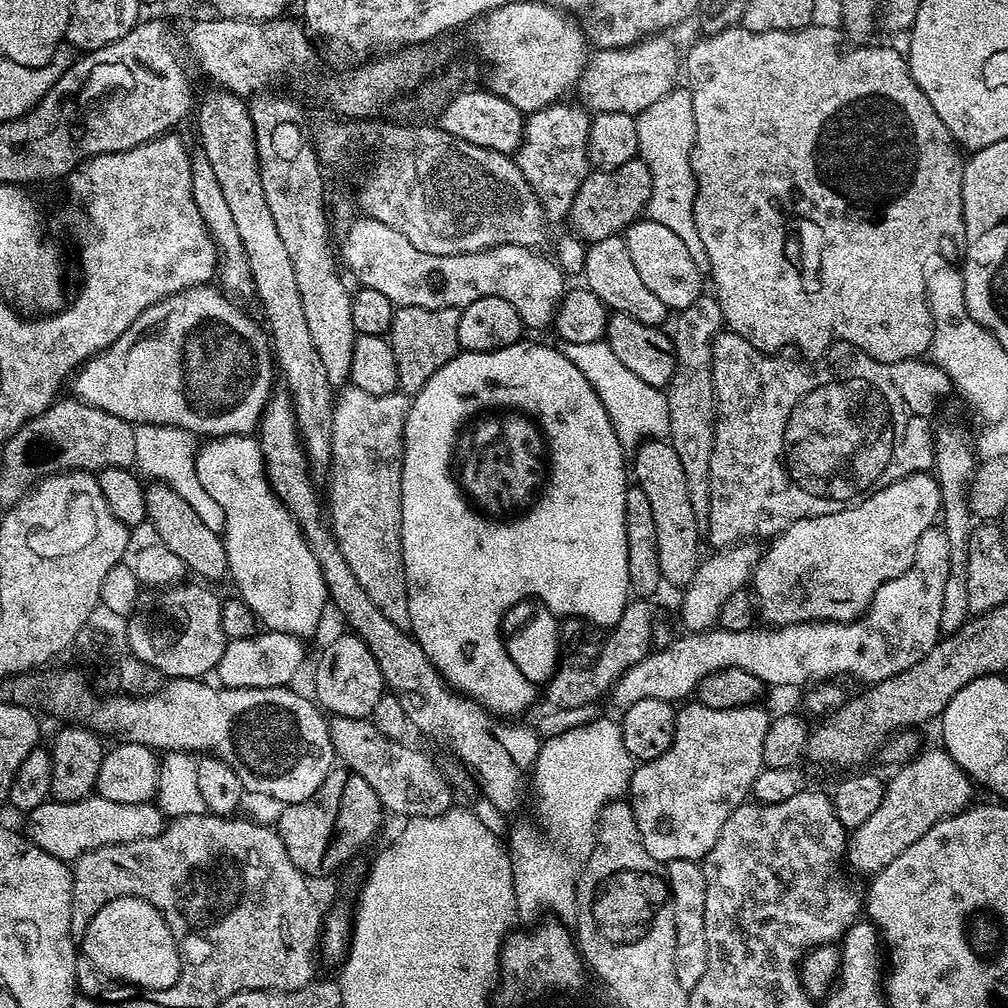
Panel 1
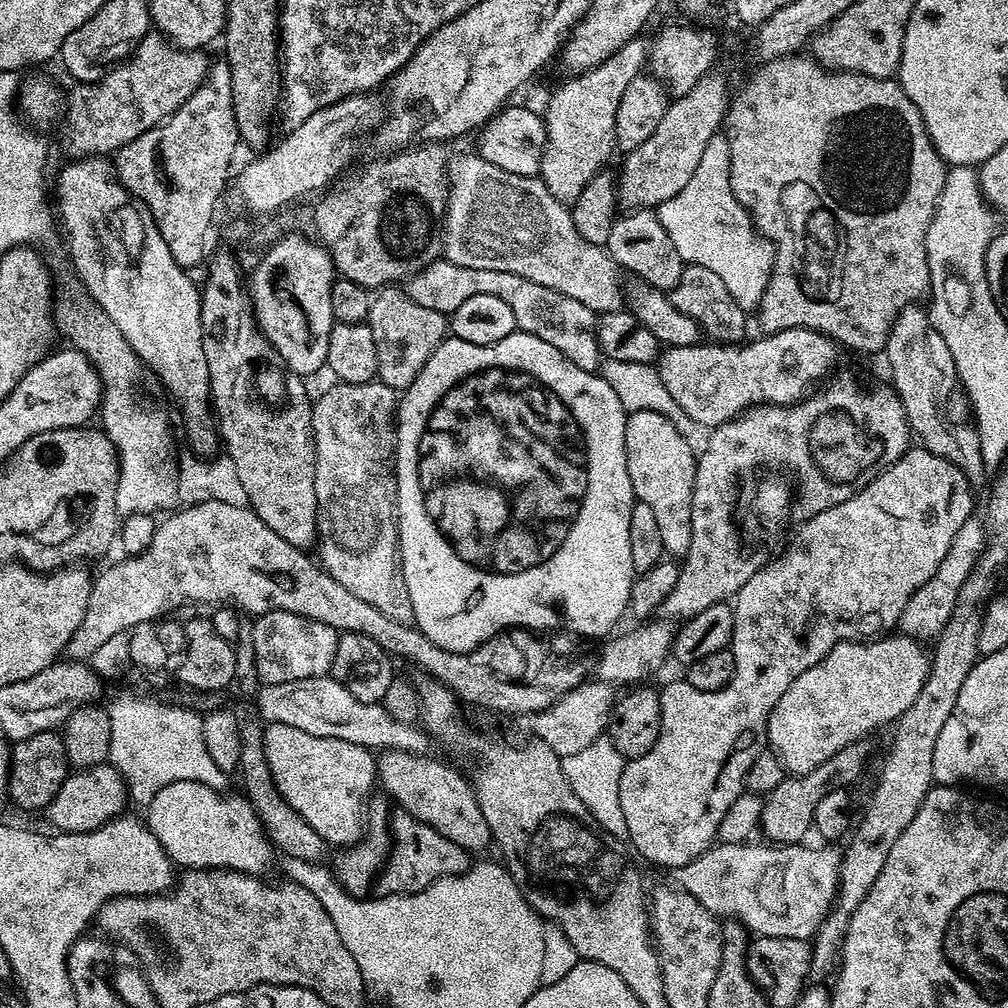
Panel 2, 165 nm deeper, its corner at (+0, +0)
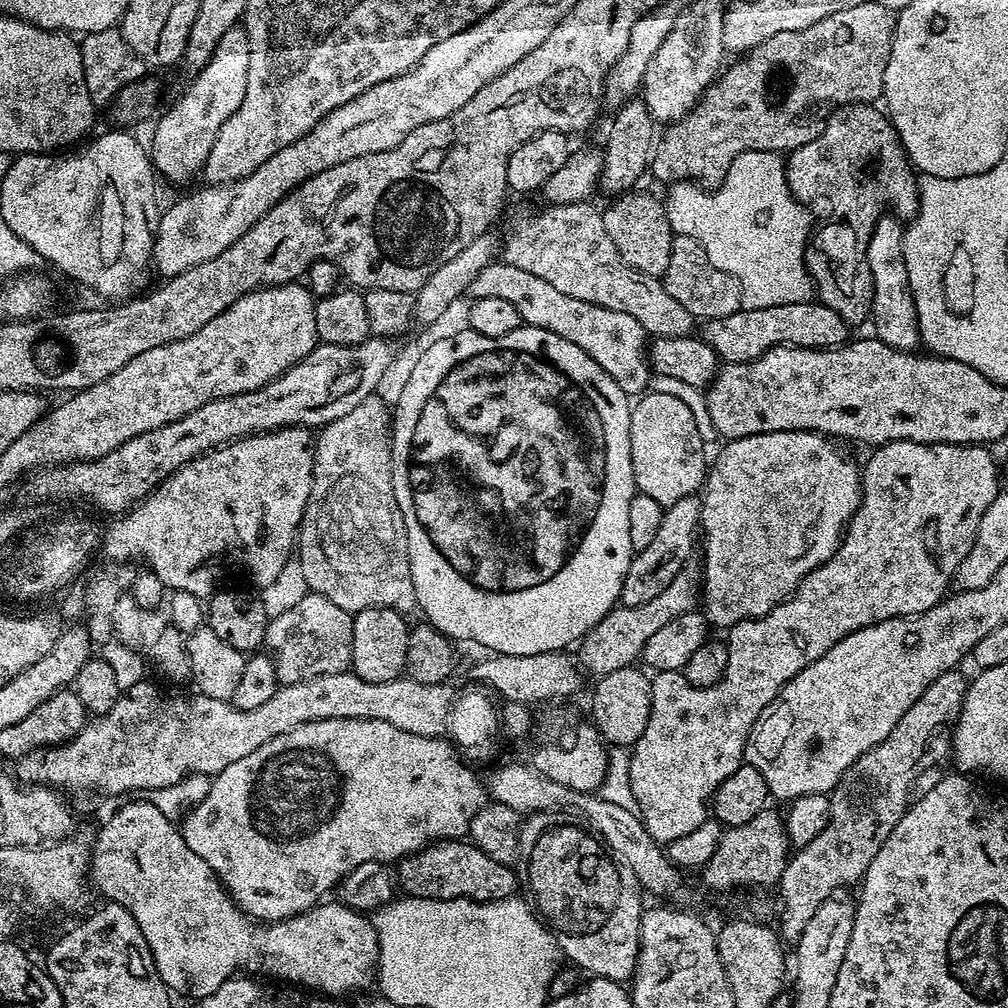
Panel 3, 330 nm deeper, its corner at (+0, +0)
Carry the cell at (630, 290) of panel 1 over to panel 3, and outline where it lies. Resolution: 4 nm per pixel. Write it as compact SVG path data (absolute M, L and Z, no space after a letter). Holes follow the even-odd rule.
M816 298L765 308L744 306L721 320L705 320L702 327L702 339L724 364L745 364L780 344L791 344L794 348L839 348L849 339L850 331L848 321L840 317L838 310L830 310L830 306Z

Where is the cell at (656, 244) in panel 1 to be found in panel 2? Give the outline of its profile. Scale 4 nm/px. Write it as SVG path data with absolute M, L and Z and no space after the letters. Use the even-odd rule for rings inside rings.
M646 208L617 215L610 230L606 251L625 273L633 272L637 281L661 290L672 289L678 278L682 278L682 270L686 266L678 250L674 250L674 242L670 242L670 234L666 234L666 226L662 226L659 215Z

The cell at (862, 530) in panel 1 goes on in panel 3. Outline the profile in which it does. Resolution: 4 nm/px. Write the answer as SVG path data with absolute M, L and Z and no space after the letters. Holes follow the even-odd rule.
M895 440L873 447L872 457L862 464L860 504L836 552L825 564L806 574L795 592L774 606L774 610L727 629L730 662L724 677L713 688L690 686L683 671L657 671L651 677L650 722L642 738L630 749L630 786L634 790L636 812L650 838L667 846L709 819L712 797L726 778L745 763L744 747L754 722L790 678L806 670L810 662L822 658L842 638L895 616L917 616L944 599L944 587L953 583L962 558L974 546L982 514L986 514L1002 488L988 451L987 447L975 444L919 444L913 440Z

